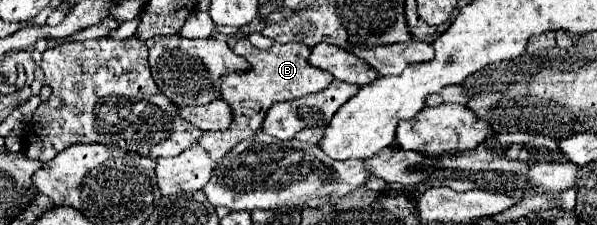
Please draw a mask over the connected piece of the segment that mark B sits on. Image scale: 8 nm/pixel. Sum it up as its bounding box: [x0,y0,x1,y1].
[199,39,333,161]

